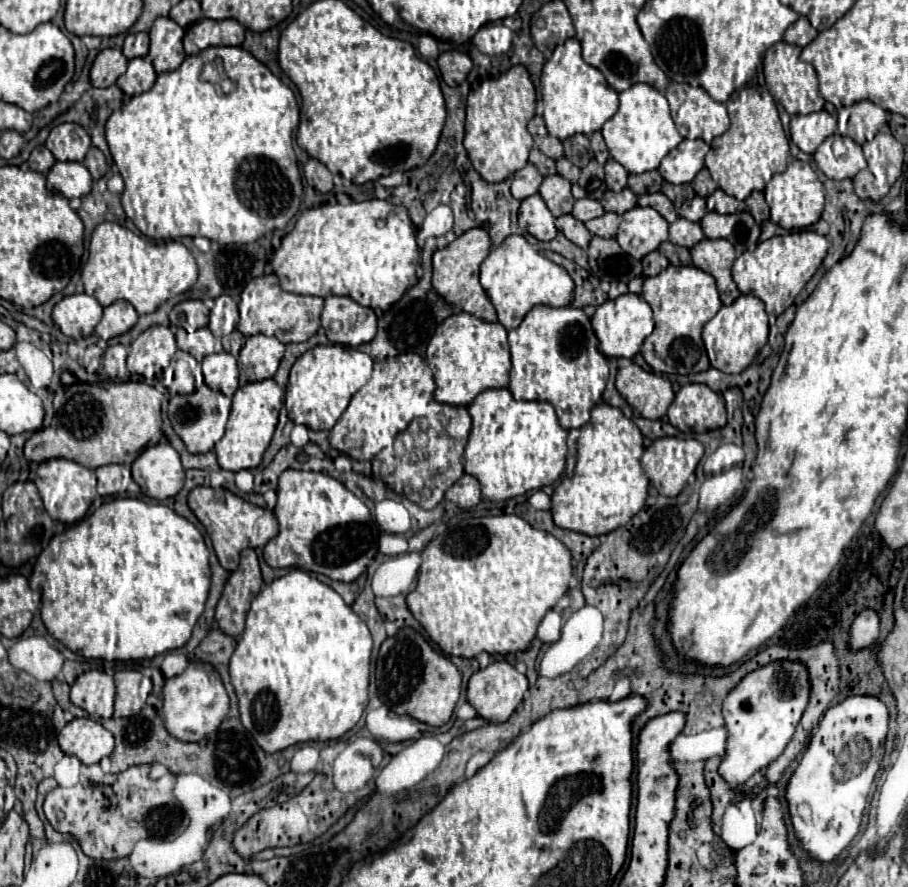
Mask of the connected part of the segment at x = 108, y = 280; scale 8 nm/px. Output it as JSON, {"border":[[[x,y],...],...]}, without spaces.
{"border":[[[105,221],[93,231],[91,245],[89,245],[89,259],[81,271],[81,279],[85,283],[85,293],[95,297],[101,303],[101,307],[111,305],[117,299],[125,299],[135,307],[135,311],[139,315],[143,315],[143,313],[153,313],[167,299],[187,291],[197,281],[197,265],[195,265],[195,259],[189,253],[189,249],[179,241],[155,243],[151,239],[143,239],[143,237],[135,235],[133,231],[121,227],[119,223]]]}

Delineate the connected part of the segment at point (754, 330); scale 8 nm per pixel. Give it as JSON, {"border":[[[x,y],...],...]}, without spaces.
{"border":[[[741,295],[731,305],[721,307],[719,313],[703,327],[703,341],[707,355],[711,359],[711,367],[723,373],[741,373],[751,365],[759,349],[767,343],[767,313],[761,299],[753,295]]]}

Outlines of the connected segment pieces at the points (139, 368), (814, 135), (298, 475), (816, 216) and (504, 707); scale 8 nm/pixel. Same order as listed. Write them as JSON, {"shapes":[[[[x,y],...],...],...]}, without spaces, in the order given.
{"shapes":[[[[153,325],[129,345],[127,369],[131,373],[143,375],[149,383],[153,383],[169,365],[175,351],[177,343],[171,329],[163,325]]],[[[825,109],[811,115],[795,115],[789,123],[791,141],[803,151],[813,153],[829,135],[837,131],[837,119]]],[[[283,471],[273,513],[279,521],[279,535],[263,549],[269,567],[299,567],[337,581],[355,581],[377,553],[379,529],[371,521],[367,505],[325,473]]],[[[793,159],[783,173],[773,175],[763,193],[771,207],[771,221],[783,229],[805,229],[821,219],[825,205],[825,187],[819,181],[817,173],[799,159]]],[[[495,661],[485,669],[475,671],[467,685],[467,701],[475,707],[477,715],[487,721],[507,721],[511,713],[517,709],[517,705],[523,701],[525,693],[527,693],[527,677],[507,661]]]]}

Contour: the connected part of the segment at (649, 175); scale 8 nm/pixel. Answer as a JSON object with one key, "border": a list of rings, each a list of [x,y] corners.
{"border":[[[647,171],[641,175],[629,175],[629,189],[635,195],[643,195],[643,193],[657,193],[663,185],[663,177],[659,175],[659,171]]]}

